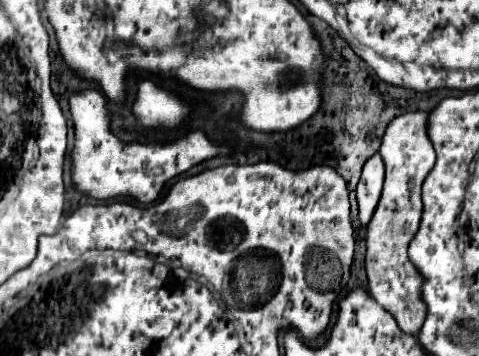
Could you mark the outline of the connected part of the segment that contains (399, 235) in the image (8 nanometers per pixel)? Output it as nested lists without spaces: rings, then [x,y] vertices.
[[[406,112],[396,116],[382,138],[380,156],[386,166],[386,180],[380,202],[366,226],[366,274],[370,296],[388,310],[398,326],[408,334],[418,334],[426,318],[424,300],[420,298],[420,274],[408,262],[408,244],[416,236],[422,200],[420,186],[434,166],[436,152],[428,138],[428,112]]]

